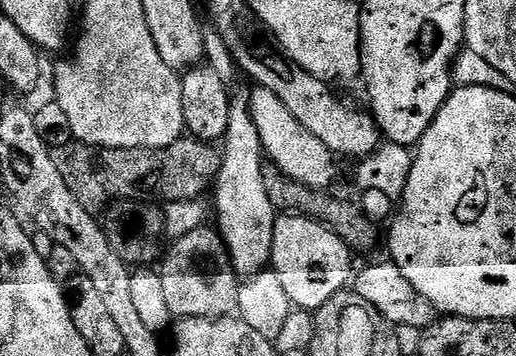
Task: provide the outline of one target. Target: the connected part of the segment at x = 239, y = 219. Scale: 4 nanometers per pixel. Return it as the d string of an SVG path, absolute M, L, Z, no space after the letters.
M240 92L237 96L235 93L230 110L230 122L222 141L220 173L216 176L214 185L217 220L215 223L228 248L232 265L244 278L265 271L272 258L274 226L278 211L266 194L262 178L264 161L266 161L266 153L260 141L258 126L252 117L252 101L249 93Z

